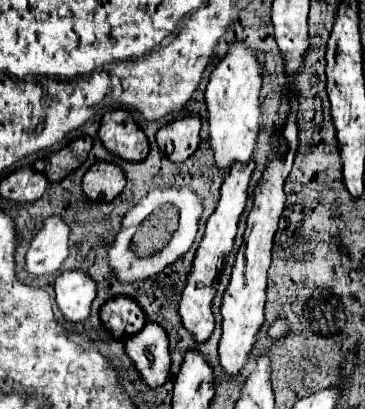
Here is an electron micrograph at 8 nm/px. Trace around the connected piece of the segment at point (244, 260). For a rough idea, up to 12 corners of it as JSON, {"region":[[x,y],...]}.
{"region":[[296,112],[274,134],[286,162],[270,154],[244,244],[222,300],[220,364],[238,374],[264,322],[266,272],[282,184],[298,148]]}

